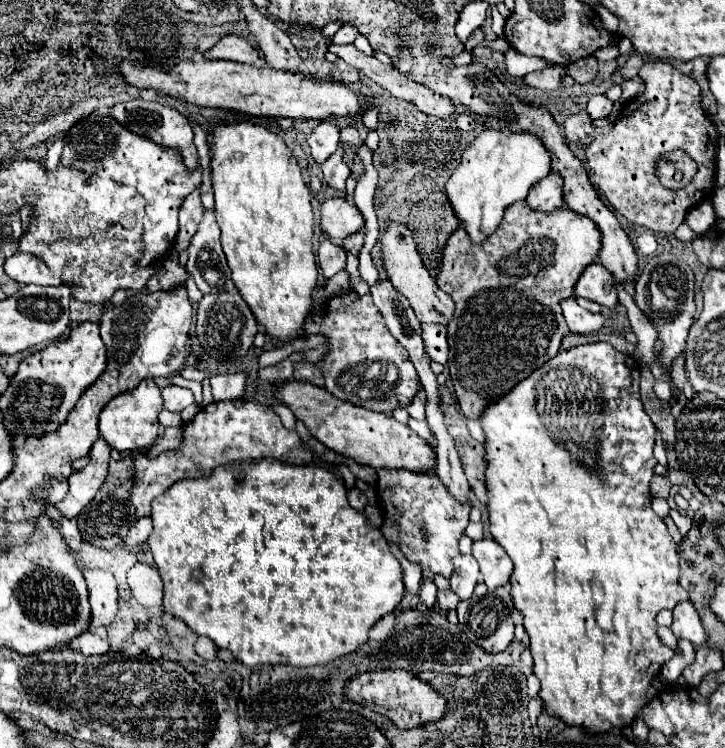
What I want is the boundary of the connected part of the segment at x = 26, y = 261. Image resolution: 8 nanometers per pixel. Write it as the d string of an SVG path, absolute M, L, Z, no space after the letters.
M16 252L4 264L8 276L20 284L40 284L40 286L60 286L62 280L54 276L54 272L34 256L24 252Z

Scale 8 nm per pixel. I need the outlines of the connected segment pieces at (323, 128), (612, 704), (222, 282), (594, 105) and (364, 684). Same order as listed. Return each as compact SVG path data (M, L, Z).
M322 120L312 128L312 134L308 136L308 144L312 150L312 158L322 164L338 146L340 130L336 126L336 120Z
M608 342L586 344L570 350L558 352L552 360L540 366L532 376L516 384L512 392L502 396L496 404L488 406L480 418L480 424L486 432L486 484L488 484L488 512L490 512L490 534L506 550L514 562L512 572L512 598L514 606L524 616L524 628L530 636L530 652L534 658L534 674L538 676L542 690L540 698L544 700L546 712L566 726L580 726L586 732L608 732L618 726L624 730L632 726L640 708L654 696L658 690L652 686L652 680L660 674L662 666L674 656L674 650L664 646L656 634L656 614L662 608L674 606L676 602L688 600L688 592L678 584L678 556L676 542L666 530L666 524L650 506L650 478L654 476L654 466L658 464L652 456L656 444L656 426L642 408L640 400L640 364L632 356L626 356L614 350Z
M204 210L198 232L190 240L188 272L194 278L202 294L230 292L234 288L230 280L230 268L220 246L220 226L216 224L214 210Z
M602 94L600 96L592 96L590 102L588 102L588 108L586 108L586 112L588 112L588 116L592 120L606 118L610 114L610 110L612 110L612 102L606 96L602 96Z
M376 670L360 674L358 678L346 684L344 696L348 696L348 700L352 702L364 704L374 712L390 718L398 728L404 730L442 720L448 704L448 700L440 692L436 692L428 682L418 680L412 672L406 670Z

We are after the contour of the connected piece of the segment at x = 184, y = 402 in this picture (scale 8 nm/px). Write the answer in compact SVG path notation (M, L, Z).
M174 384L162 388L162 396L164 396L164 408L170 412L182 412L186 406L194 402L194 396L188 388L180 388Z

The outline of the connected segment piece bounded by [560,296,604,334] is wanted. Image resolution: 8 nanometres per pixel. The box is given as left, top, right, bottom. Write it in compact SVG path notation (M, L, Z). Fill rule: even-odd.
M574 296L562 300L560 306L562 306L562 314L566 318L568 328L574 334L590 334L604 326L604 314L600 314L600 312L592 314L588 310L584 310L582 306L578 306Z

